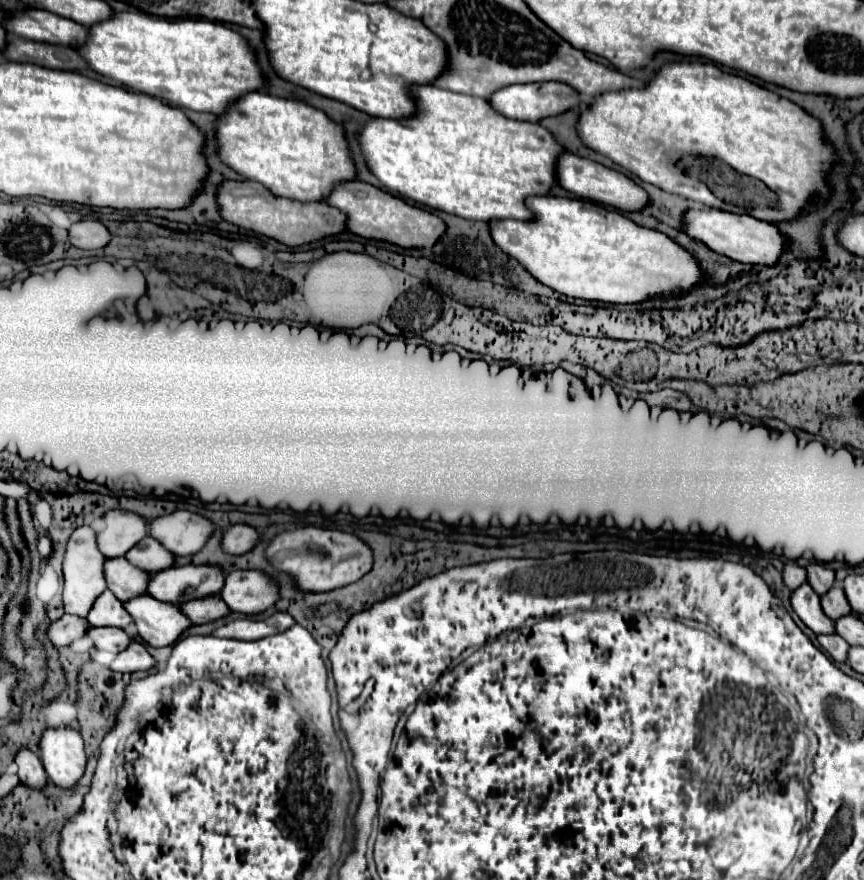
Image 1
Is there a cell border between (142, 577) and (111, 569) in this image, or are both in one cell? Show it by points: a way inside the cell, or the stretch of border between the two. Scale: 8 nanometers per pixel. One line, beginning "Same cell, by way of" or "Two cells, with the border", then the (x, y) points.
Same cell, by way of (127, 577)

